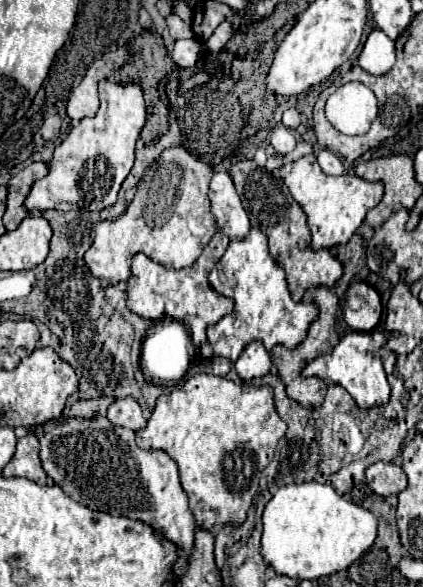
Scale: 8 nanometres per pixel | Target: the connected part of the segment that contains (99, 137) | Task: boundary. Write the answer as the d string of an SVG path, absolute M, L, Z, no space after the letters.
M105 79L99 83L99 99L101 99L101 107L97 115L81 119L81 123L69 131L65 141L55 147L53 159L49 163L49 175L35 181L35 185L31 187L31 193L25 199L25 209L29 213L47 211L47 209L61 211L61 205L81 207L87 211L103 211L117 201L117 191L133 167L135 143L145 125L145 101L143 101L143 91L137 83L119 85L113 79Z

